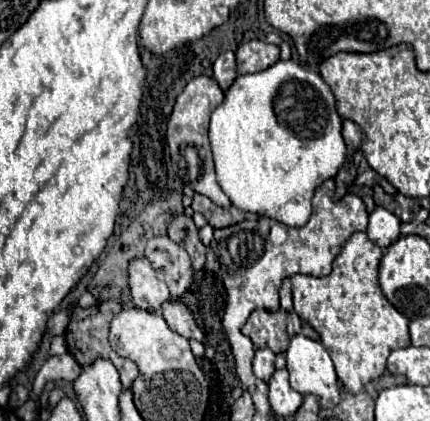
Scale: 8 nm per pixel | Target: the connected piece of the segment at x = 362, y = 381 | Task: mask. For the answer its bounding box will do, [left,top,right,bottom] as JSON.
[290,233,410,393]

